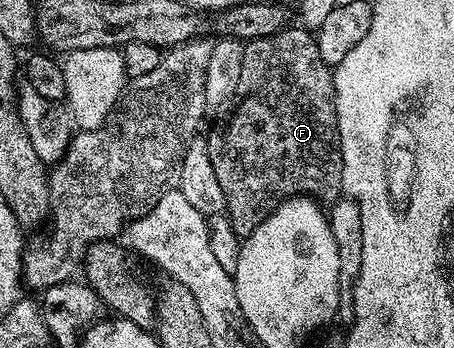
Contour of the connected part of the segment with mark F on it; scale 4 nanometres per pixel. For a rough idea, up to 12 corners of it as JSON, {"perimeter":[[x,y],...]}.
{"perimeter":[[311,30],[245,45],[208,142],[241,240],[342,197],[333,67]]}

